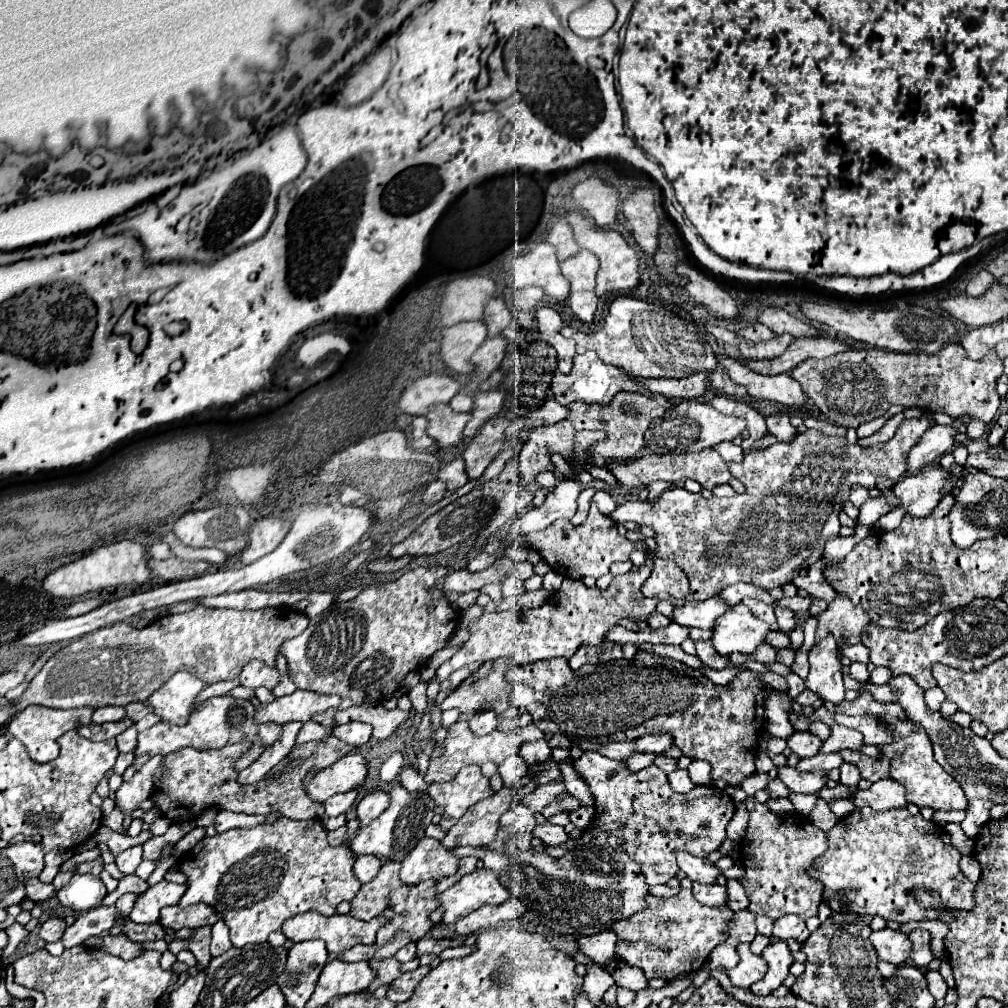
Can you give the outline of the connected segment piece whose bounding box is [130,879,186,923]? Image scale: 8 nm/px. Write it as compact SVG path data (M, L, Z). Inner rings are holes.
M166 879L160 881L158 885L150 887L142 895L138 895L134 911L130 913L130 921L134 921L134 923L156 923L158 911L166 905L178 905L184 891L186 891L186 885L170 883Z

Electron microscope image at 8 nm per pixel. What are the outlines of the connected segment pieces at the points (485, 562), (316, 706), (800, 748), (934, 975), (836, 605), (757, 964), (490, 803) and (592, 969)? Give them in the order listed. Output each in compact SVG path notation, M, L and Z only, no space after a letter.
M482 551L482 553L474 555L474 557L468 561L468 571L472 571L472 573L476 573L476 571L484 571L484 569L488 569L494 561L496 561L494 555L488 555L486 551Z
M294 691L292 695L274 699L268 705L256 707L256 723L308 723L312 715L324 713L326 709L336 709L340 705L340 697L336 695L320 695L312 691Z
M794 731L792 737L788 739L788 747L792 749L792 753L796 753L798 757L812 757L818 753L822 741L818 737L812 737L812 733L804 731Z
M926 971L926 981L928 981L928 989L934 995L934 999L944 999L948 987L946 987L942 975L938 971Z
M836 595L828 609L816 615L816 619L818 619L816 641L824 639L826 633L832 633L838 639L838 647L842 637L852 645L860 643L862 627L870 623L870 617L864 613L864 609L852 605L846 595Z
M748 943L738 945L738 955L740 955L740 963L734 969L720 967L722 971L726 971L734 987L750 987L752 983L760 981L766 975L768 969L766 961L760 955L754 955Z
M502 787L492 797L482 799L472 809L468 809L440 843L444 845L444 849L456 849L464 845L490 845L492 841L496 841L496 833L500 829L498 821L502 813L506 813L514 801L514 791L510 787Z
M595 963L587 964L587 973L584 976L583 991L595 1006L603 1002L605 992L615 984L612 976L603 967Z

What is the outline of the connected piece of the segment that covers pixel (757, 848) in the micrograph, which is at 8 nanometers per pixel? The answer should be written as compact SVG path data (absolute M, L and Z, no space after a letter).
M748 797L746 801L748 813L750 813L750 825L746 831L746 837L742 841L742 865L746 869L744 879L740 881L746 889L746 895L750 897L750 911L754 911L756 915L766 915L770 919L780 919L784 915L798 915L802 921L814 917L818 913L818 905L822 903L822 885L820 881L816 881L814 877L808 877L808 873L804 873L806 865L820 857L826 849L828 849L828 835L818 829L812 821L808 821L806 817L788 817L784 819L782 815L776 815L774 811L768 809L766 803L758 803L754 797Z

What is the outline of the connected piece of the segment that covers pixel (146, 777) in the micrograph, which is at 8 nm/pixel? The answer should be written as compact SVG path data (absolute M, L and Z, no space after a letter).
M152 757L134 777L130 783L122 783L116 791L116 809L122 811L126 817L132 817L132 813L138 809L142 801L146 801L152 795L152 773L156 765L160 763L160 757Z

